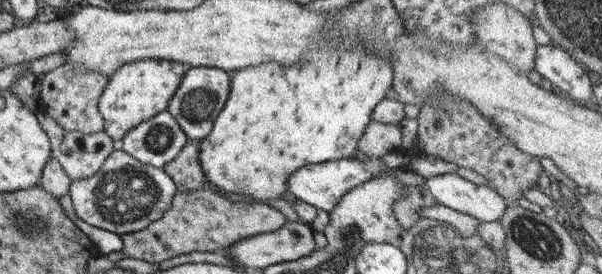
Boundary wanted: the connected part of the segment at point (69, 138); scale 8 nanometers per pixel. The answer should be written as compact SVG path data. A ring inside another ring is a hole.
M40 108L35 111L40 128L47 134L51 154L56 157L60 168L68 175L70 180L83 179L92 176L98 171L105 158L113 151L112 138L103 130L97 133L81 133L78 131L65 131L51 116L48 116Z

